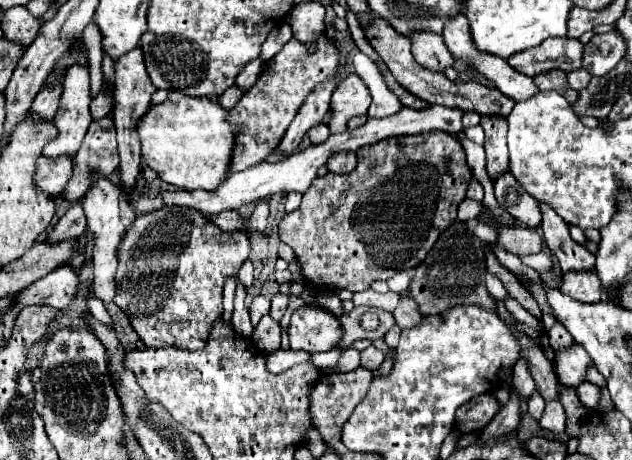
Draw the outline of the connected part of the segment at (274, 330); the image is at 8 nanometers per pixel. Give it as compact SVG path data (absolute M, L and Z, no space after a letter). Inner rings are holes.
M263 316L251 334L253 344L263 354L271 354L281 348L281 328L271 316Z

